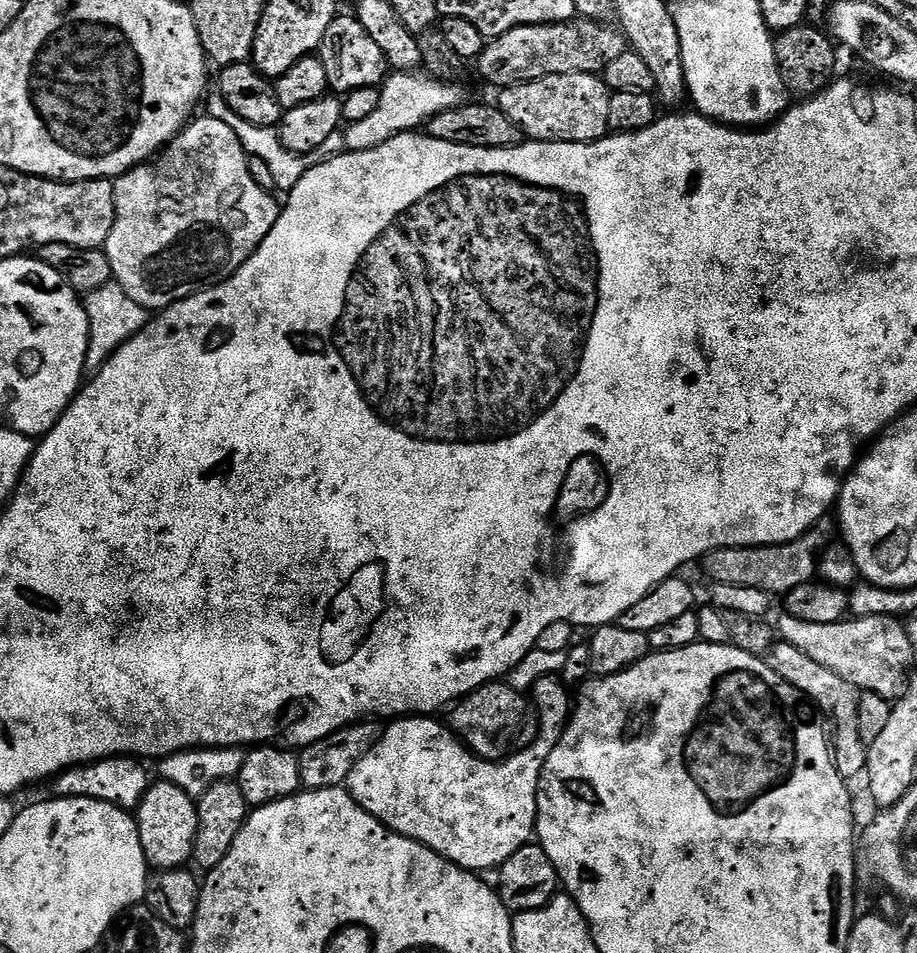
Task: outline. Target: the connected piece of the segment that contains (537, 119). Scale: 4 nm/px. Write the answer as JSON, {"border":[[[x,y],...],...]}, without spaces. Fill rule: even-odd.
{"border":[[[591,72],[554,74],[534,82],[499,89],[498,107],[532,142],[553,144],[589,144],[609,135],[610,98],[603,79]]]}

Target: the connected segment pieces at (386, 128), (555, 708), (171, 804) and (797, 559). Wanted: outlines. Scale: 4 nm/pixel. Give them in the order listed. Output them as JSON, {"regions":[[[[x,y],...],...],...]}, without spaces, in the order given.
{"regions":[[[[393,71],[385,79],[380,88],[378,106],[367,118],[362,118],[362,122],[348,124],[343,129],[344,147],[349,152],[361,152],[362,150],[374,150],[382,146],[382,142],[390,142],[403,132],[411,132],[427,125],[431,116],[437,116],[442,110],[459,108],[465,103],[466,96],[456,82],[441,80],[431,74],[419,76],[419,71],[411,72]]],[[[544,686],[544,692],[534,692],[534,708],[538,713],[538,735],[527,748],[520,749],[519,752],[508,757],[507,760],[493,762],[491,760],[482,760],[475,752],[471,751],[467,744],[461,742],[451,727],[442,725],[436,721],[431,715],[405,716],[396,718],[391,721],[389,728],[383,729],[379,740],[373,744],[372,748],[366,754],[366,758],[362,758],[362,762],[358,762],[358,766],[354,766],[354,770],[350,770],[346,791],[352,795],[358,802],[358,806],[362,806],[362,810],[366,810],[380,823],[386,825],[391,832],[396,832],[400,836],[405,836],[411,840],[424,844],[430,850],[434,850],[438,855],[445,856],[451,864],[457,864],[459,868],[466,868],[469,872],[484,874],[487,868],[492,870],[499,869],[500,865],[506,862],[506,858],[510,858],[510,854],[514,854],[514,850],[518,850],[523,844],[529,843],[533,839],[536,830],[536,795],[538,794],[538,786],[540,785],[540,775],[544,769],[546,758],[550,758],[550,754],[554,750],[554,746],[562,738],[564,728],[568,725],[570,713],[574,707],[573,697],[568,697],[569,689],[566,686]]],[[[169,780],[153,783],[134,813],[144,857],[149,869],[182,868],[192,860],[194,842],[198,834],[197,801],[192,800]]],[[[825,514],[817,524],[798,538],[785,544],[752,544],[749,548],[716,548],[702,558],[704,572],[712,584],[726,586],[750,586],[750,590],[762,590],[780,598],[803,584],[811,584],[820,570],[822,550],[837,539],[838,524]]]]}

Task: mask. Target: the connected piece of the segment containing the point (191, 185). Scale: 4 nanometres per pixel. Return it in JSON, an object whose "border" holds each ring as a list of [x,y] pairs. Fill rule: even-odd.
{"border":[[[211,114],[203,115],[197,115],[155,158],[136,165],[124,175],[115,177],[114,180],[116,185],[114,190],[114,214],[116,215],[114,230],[110,230],[110,238],[102,250],[110,258],[115,283],[120,284],[122,290],[126,290],[126,294],[130,294],[130,298],[134,298],[134,302],[138,302],[149,310],[169,308],[171,304],[176,304],[179,300],[185,300],[199,292],[205,292],[215,284],[223,284],[255,254],[258,246],[266,238],[266,234],[270,234],[270,230],[274,230],[274,222],[278,222],[280,217],[281,205],[278,200],[276,204],[277,197],[271,192],[262,190],[262,186],[258,186],[258,182],[254,182],[254,178],[250,178],[249,155],[244,151],[238,134],[234,134],[234,130],[230,130],[230,126],[226,126],[226,122],[214,118]]]}

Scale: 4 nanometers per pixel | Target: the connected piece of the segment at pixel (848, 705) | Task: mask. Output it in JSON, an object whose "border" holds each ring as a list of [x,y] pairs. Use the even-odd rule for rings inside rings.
{"border":[[[777,642],[773,644],[770,651],[768,651],[767,657],[766,657],[766,663],[770,666],[770,670],[774,670],[774,674],[778,674],[778,678],[782,678],[789,684],[790,686],[794,686],[797,690],[799,690],[800,695],[807,698],[827,719],[830,721],[832,719],[832,724],[834,727],[836,727],[836,736],[834,732],[834,759],[836,762],[836,769],[838,770],[838,774],[840,776],[843,776],[845,778],[851,778],[851,776],[856,776],[865,771],[868,766],[868,749],[862,742],[862,733],[858,731],[858,698],[860,697],[860,692],[857,690],[855,686],[853,686],[850,682],[846,682],[846,678],[838,678],[838,674],[834,674],[834,670],[826,670],[826,666],[821,666],[820,663],[814,662],[814,658],[809,658],[806,654],[802,654],[802,650],[797,650],[794,646],[790,646],[789,644],[783,643],[783,642]]]}

